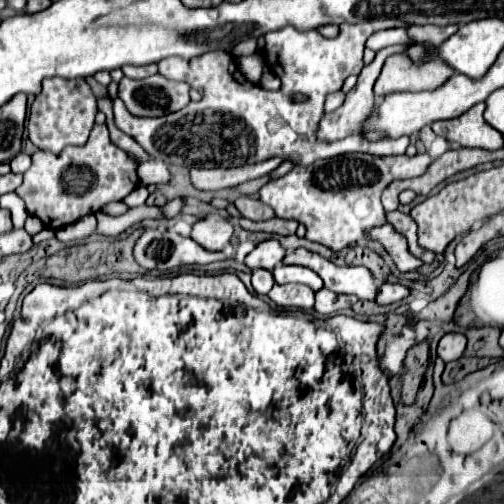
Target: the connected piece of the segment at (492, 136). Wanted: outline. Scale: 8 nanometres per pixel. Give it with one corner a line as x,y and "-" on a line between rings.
475,104
475,108
469,108
469,112
463,116
453,120
439,120
431,128
435,134
463,148
499,150
503,148
503,134
483,120
483,108
485,104

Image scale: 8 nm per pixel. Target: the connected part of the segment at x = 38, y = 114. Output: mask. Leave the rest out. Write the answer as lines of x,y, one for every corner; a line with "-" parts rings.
47,78
43,82
41,94
37,94
37,98
31,104
29,124
27,124
29,140
37,148
45,148
55,154
59,154
69,144
85,144
95,124
95,112
97,112
95,94
91,92
89,84
83,78
75,80

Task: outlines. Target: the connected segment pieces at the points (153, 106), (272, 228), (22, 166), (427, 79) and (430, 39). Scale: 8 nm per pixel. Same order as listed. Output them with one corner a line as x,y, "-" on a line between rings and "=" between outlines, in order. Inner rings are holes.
159,74
141,80
121,78
117,94
125,102
127,110
141,118
171,114
189,104
187,84
163,80
=
239,218
239,226
251,232
271,232
271,234
295,234
297,230
297,222
295,220
283,220
283,218
271,218
265,222
251,222
247,218
=
21,152
19,156
15,156
15,158
9,162
9,166
11,166
11,172
19,172
19,174
23,174
23,172
31,166
31,158
29,158
29,154
=
391,54
375,82
375,96
385,96
401,90
435,90
447,78
451,78
453,68
435,58
431,62
417,64
407,54
=
407,26
407,36
413,40
413,44
433,44
441,46
453,32
457,32
457,26

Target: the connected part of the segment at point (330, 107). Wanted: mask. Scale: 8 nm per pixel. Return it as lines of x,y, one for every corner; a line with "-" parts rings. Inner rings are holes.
337,91
329,95
329,98
326,99
324,104
325,114
329,114
329,112
334,112
341,104
343,104
345,100
344,93
342,91

